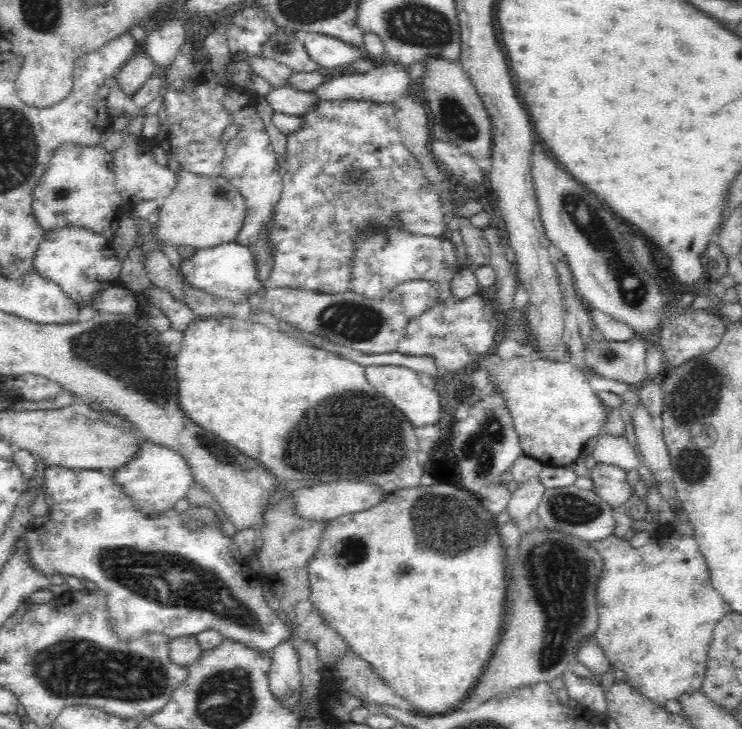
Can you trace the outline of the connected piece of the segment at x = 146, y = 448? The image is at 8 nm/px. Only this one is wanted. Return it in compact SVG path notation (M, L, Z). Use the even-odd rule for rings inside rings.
M148 440L142 442L140 452L132 462L114 470L112 474L144 513L157 513L171 509L178 500L189 498L195 483L186 458L180 452Z

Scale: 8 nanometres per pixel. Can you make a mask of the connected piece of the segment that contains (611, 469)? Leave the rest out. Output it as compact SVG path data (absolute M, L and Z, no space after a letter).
M596 463L590 470L592 489L600 498L613 507L623 507L626 500L632 496L632 486L628 482L627 470L616 465Z

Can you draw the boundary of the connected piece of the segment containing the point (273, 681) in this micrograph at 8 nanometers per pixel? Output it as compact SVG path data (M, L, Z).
M288 640L279 642L269 651L271 657L270 670L267 673L269 689L278 698L286 691L291 691L301 684L298 649Z

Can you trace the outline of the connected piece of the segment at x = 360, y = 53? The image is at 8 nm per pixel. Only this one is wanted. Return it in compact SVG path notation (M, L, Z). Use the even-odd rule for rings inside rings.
M307 32L301 37L310 57L326 69L350 67L356 60L368 57L363 46L342 41L334 35Z

